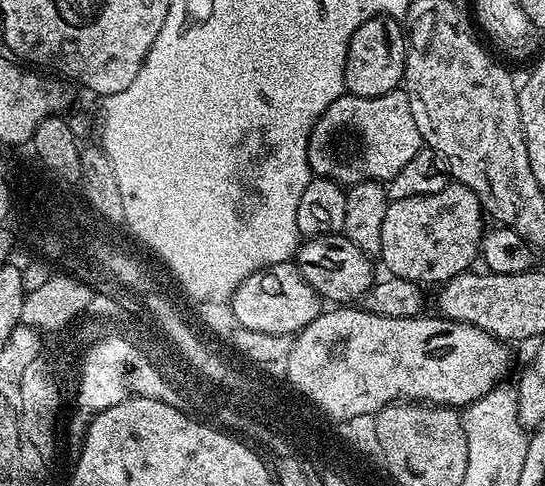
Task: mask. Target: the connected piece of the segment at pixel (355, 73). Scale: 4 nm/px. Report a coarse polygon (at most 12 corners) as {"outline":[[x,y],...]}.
{"outline":[[374,17],[349,39],[344,90],[400,88],[407,51],[396,18]]}

